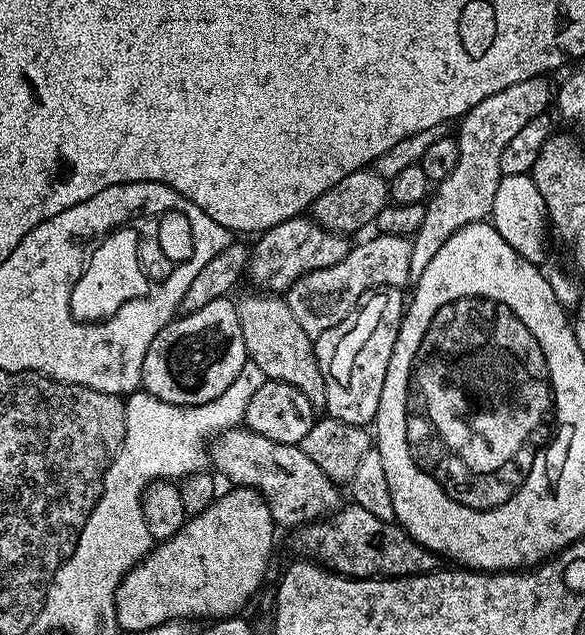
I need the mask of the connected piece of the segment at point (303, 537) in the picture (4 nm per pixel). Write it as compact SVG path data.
M355 503L345 504L335 513L321 517L319 521L311 521L295 537L296 549L300 552L297 554L301 558L315 561L343 577L416 577L419 573L435 573L442 564L437 554L420 545L396 521L378 519L378 515L370 515L370 511Z

